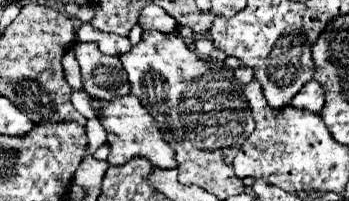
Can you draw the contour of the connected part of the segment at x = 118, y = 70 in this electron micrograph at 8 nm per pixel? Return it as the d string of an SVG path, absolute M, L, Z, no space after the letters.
M76 43L74 53L80 63L82 83L88 95L102 101L114 101L130 95L128 75L124 73L118 57L104 55L96 45L88 43Z

